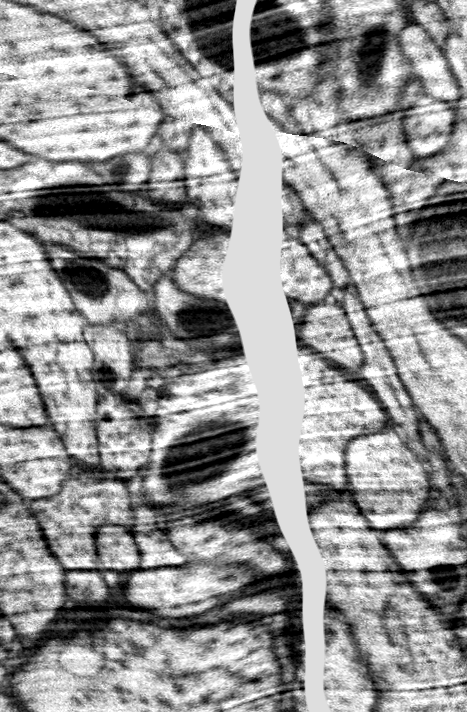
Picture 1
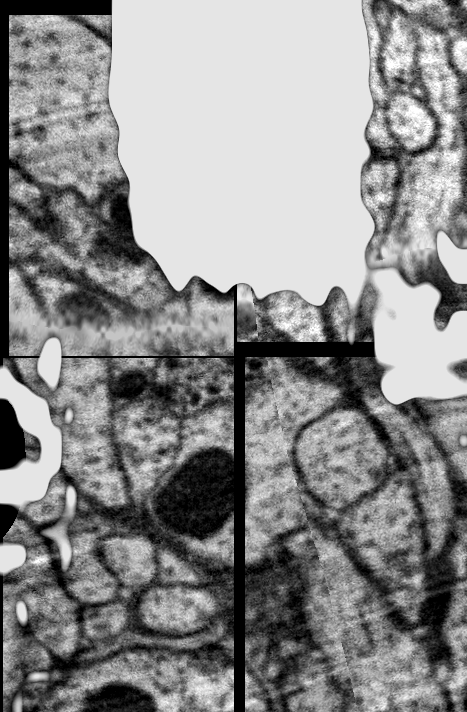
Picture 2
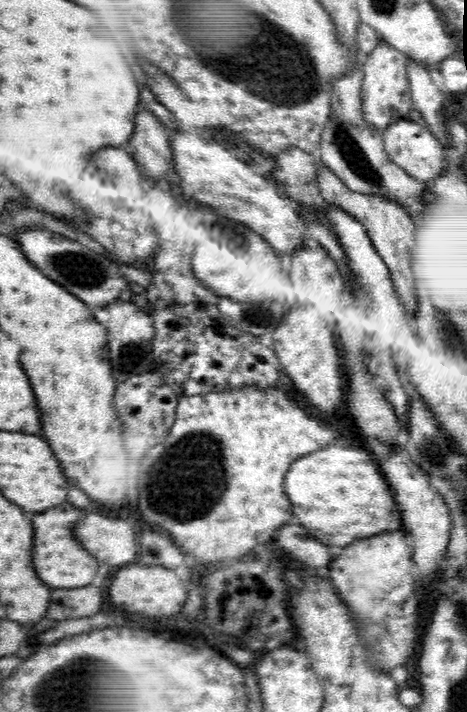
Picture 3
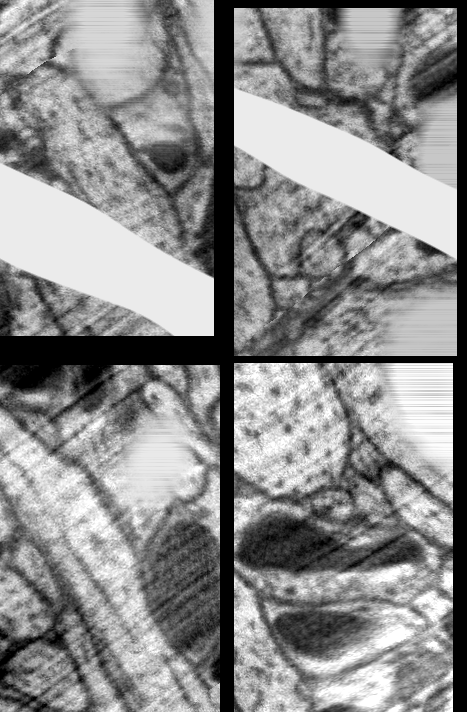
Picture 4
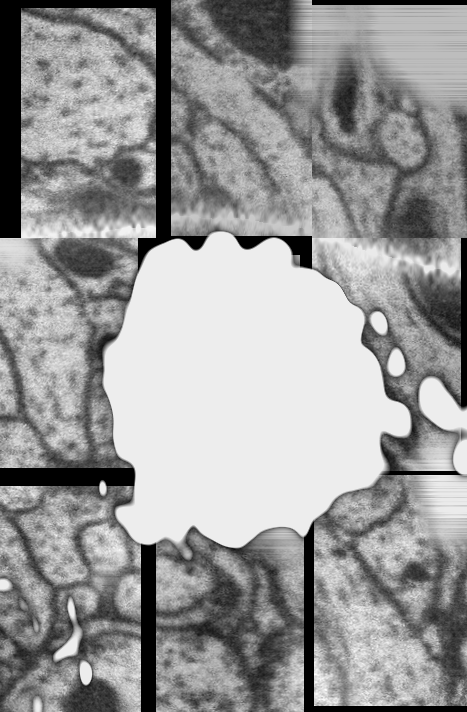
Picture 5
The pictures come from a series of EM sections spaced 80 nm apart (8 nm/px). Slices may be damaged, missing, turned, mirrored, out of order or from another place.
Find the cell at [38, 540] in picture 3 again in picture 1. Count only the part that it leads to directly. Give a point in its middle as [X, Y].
[69, 522]

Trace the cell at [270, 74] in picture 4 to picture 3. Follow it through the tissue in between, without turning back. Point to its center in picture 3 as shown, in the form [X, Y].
[20, 465]

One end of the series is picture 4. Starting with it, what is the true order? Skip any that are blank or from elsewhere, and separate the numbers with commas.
4, 1, 5, 2, 3

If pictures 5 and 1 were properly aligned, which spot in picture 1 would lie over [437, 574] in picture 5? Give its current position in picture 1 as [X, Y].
[464, 582]

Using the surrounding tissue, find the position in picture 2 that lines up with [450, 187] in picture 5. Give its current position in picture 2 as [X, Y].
[448, 160]

